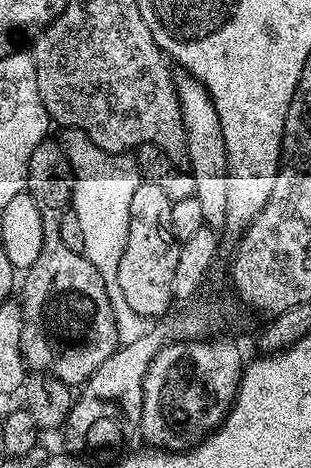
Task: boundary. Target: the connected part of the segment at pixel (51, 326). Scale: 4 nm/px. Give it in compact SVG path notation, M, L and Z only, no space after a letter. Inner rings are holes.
M47 137L43 139L40 145L36 145L32 149L32 157L28 161L28 173L26 174L26 190L29 191L32 201L36 201L36 209L40 209L40 221L44 225L44 245L40 245L40 257L36 257L36 261L27 271L24 272L23 281L20 283L20 291L22 287L22 296L20 302L22 304L22 316L24 317L24 333L22 334L22 356L26 362L27 368L31 372L41 373L43 375L51 375L60 381L67 383L72 389L86 382L92 377L92 373L96 373L96 369L100 369L100 365L104 365L104 361L108 361L108 357L112 357L112 353L120 345L118 342L118 330L116 329L116 321L112 313L112 305L110 298L106 292L104 285L104 277L100 277L100 273L96 273L96 265L92 265L92 261L88 261L82 253L72 253L72 249L68 249L68 245L64 245L64 240L60 237L60 221L64 217L64 213L68 210L72 203L74 194L74 171L70 167L70 162L66 156L61 142L55 141L53 138Z

